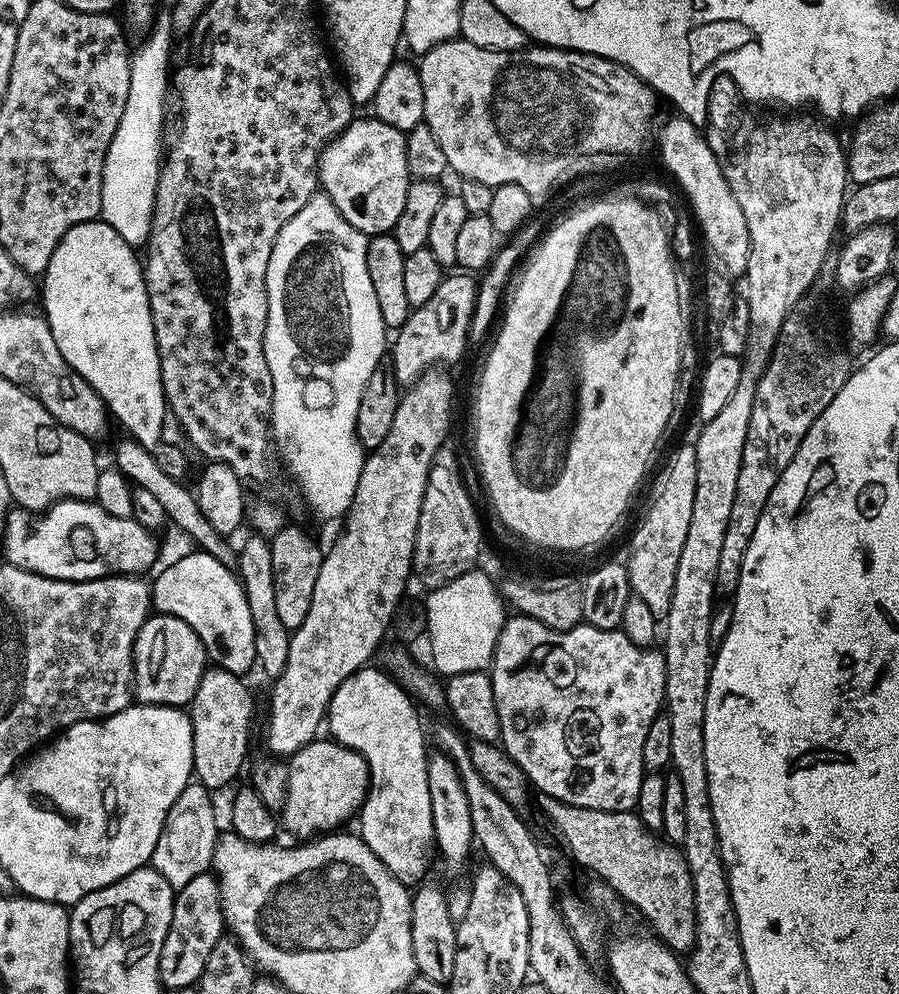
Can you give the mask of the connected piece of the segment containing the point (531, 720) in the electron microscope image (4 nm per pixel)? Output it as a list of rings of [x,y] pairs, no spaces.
[[[519,614],[505,619],[504,628],[496,643],[496,651],[492,653],[490,661],[490,675],[492,689],[494,690],[494,702],[498,710],[498,722],[500,723],[500,739],[508,757],[518,765],[525,776],[528,777],[531,787],[541,788],[539,791],[545,796],[553,796],[570,806],[582,806],[590,810],[606,810],[607,812],[630,812],[636,807],[638,790],[642,786],[644,777],[644,763],[642,762],[642,746],[646,744],[646,730],[653,728],[664,708],[664,687],[666,686],[666,666],[664,665],[663,651],[652,646],[631,644],[623,630],[611,632],[610,630],[598,630],[589,624],[580,623],[577,628],[571,628],[565,632],[550,630],[542,622],[531,620],[529,616]]]

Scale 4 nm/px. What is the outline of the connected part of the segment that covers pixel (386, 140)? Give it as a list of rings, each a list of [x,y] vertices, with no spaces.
[[[353,119],[320,151],[314,165],[322,192],[340,211],[341,218],[364,238],[383,236],[395,229],[410,187],[406,156],[401,145],[396,145],[396,129],[368,120]]]

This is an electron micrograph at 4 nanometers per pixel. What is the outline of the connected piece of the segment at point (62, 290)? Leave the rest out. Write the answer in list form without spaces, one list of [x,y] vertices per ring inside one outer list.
[[[97,218],[95,220],[88,220],[84,224],[79,224],[78,226],[74,226],[70,230],[66,230],[66,234],[57,242],[56,249],[54,250],[54,254],[50,254],[50,262],[46,266],[46,270],[42,273],[42,280],[44,280],[44,288],[42,284],[42,296],[44,292],[44,308],[42,307],[42,315],[45,320],[48,321],[48,325],[50,326],[50,334],[54,334],[54,342],[58,344],[58,350],[62,354],[62,358],[66,358],[66,362],[71,368],[81,376],[81,378],[91,386],[93,390],[100,396],[100,399],[104,401],[104,407],[107,409],[109,413],[114,417],[114,420],[117,420],[118,423],[121,424],[122,427],[125,428],[125,433],[133,434],[137,433],[142,438],[146,438],[146,443],[153,444],[155,449],[160,448],[162,441],[165,439],[164,436],[164,415],[167,417],[169,415],[170,409],[168,406],[168,401],[164,399],[164,387],[162,386],[162,378],[160,377],[160,355],[158,354],[158,350],[156,349],[156,335],[154,334],[154,322],[152,321],[152,311],[150,310],[150,302],[148,301],[148,288],[144,284],[144,270],[141,264],[141,261],[136,260],[137,253],[134,251],[132,247],[128,245],[122,238],[118,238],[118,234],[114,231],[109,224],[104,223],[103,219]]]

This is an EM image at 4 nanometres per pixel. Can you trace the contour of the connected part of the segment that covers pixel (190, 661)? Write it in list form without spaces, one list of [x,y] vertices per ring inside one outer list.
[[[149,615],[138,630],[132,647],[132,690],[135,699],[142,704],[161,704],[167,708],[191,705],[208,663],[203,642],[186,622],[174,616]]]

